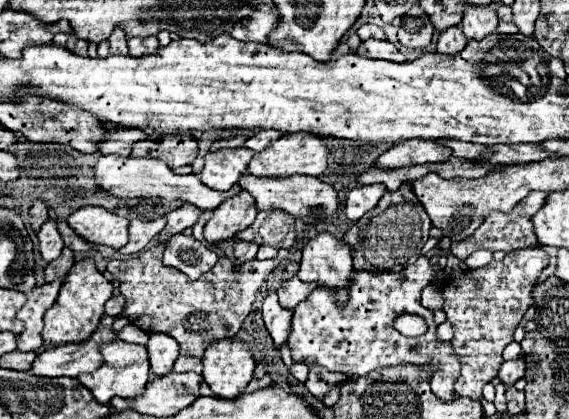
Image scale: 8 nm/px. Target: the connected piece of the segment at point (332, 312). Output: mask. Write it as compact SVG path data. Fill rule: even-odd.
M424 255L418 257L414 265L398 273L368 273L368 271L354 271L354 279L350 285L350 301L344 307L334 303L334 291L316 289L308 299L298 303L292 317L292 333L288 339L290 355L296 363L304 363L308 367L320 365L328 371L340 371L348 375L366 375L380 367L390 365L418 365L418 351L426 355L436 371L430 377L430 385L436 397L444 401L452 401L456 397L454 383L460 373L458 357L452 355L450 343L436 341L436 323L434 313L420 305L422 289L434 279L438 265L432 265ZM412 313L420 315L428 331L420 337L404 337L394 329L394 317Z

